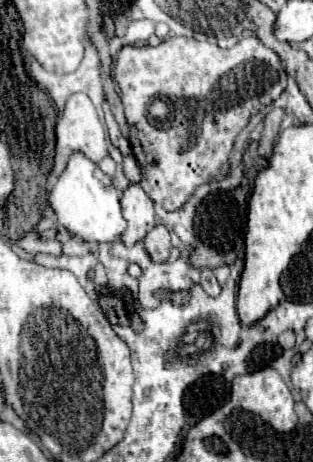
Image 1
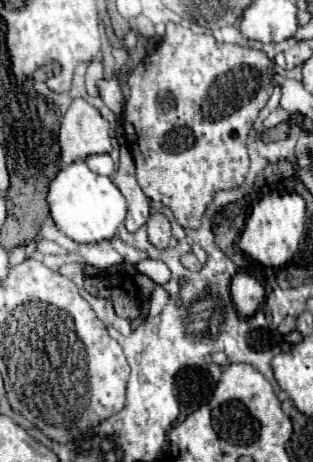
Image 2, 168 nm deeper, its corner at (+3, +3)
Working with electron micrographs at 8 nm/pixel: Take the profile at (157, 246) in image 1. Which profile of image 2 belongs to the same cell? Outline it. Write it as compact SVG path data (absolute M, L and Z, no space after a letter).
M153 214L147 222L147 236L149 236L149 242L159 248L159 250L165 250L169 246L169 240L171 240L171 226L169 226L169 220L163 216L163 214Z

